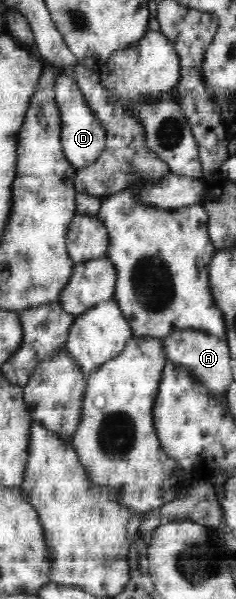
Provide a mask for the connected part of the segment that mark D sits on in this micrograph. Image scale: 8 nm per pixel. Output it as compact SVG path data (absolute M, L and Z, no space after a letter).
M69 73L57 75L55 79L56 103L60 112L60 135L64 157L75 169L93 164L106 145L106 132L95 113L82 95L79 85Z

